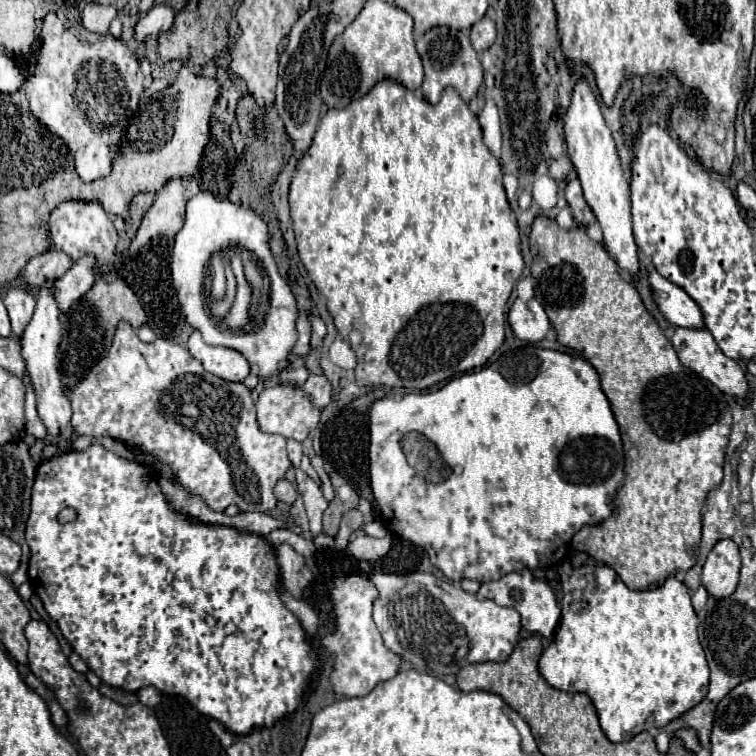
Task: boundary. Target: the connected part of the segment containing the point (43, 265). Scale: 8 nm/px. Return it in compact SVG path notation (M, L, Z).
M49 250L27 262L23 280L29 284L31 290L37 290L47 278L61 278L71 266L73 262L69 254L63 254L59 250Z

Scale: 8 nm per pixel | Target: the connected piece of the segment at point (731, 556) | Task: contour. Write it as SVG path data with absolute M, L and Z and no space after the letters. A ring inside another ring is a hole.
M721 540L709 552L707 562L703 564L701 584L707 588L713 598L727 598L735 592L739 582L739 548L733 540Z

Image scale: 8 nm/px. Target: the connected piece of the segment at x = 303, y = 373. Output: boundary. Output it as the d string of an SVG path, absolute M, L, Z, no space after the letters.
M289 368L289 370L279 372L279 380L281 380L281 382L289 382L289 384L293 384L293 386L303 386L307 378L309 378L307 368L297 368L297 370L291 370L291 368Z

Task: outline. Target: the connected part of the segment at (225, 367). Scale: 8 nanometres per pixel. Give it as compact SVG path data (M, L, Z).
M193 330L187 344L189 352L203 364L203 368L223 380L229 382L243 382L249 376L249 362L243 354L231 348L221 346L207 346L199 334L199 330Z

